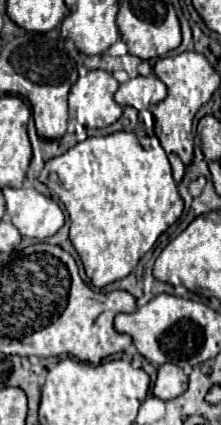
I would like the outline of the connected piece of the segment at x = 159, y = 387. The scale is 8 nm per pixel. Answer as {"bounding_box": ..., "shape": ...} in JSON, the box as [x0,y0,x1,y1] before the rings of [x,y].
{"bounding_box":[152,363,188,401],"shape":[[[164,363],[162,367],[158,367],[158,377],[156,377],[152,393],[158,399],[168,401],[182,395],[186,387],[188,387],[188,377],[184,375],[184,371],[172,363]]]}

